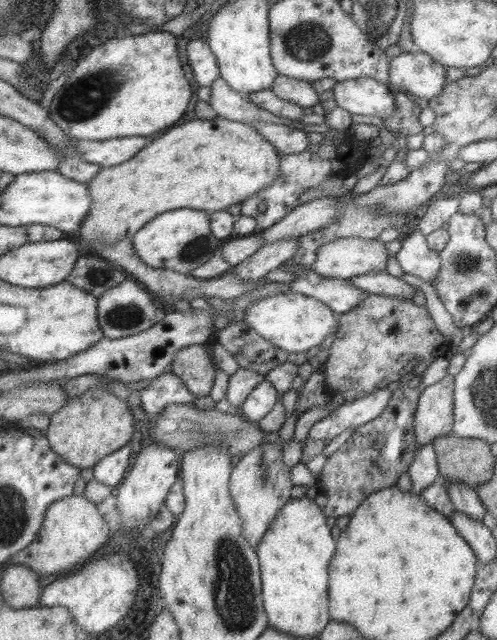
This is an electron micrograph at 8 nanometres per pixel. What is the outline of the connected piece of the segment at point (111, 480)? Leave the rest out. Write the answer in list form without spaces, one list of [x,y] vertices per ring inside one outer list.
[[[125,445],[104,459],[97,461],[93,466],[93,477],[99,483],[113,488],[115,485],[119,485],[119,481],[126,476],[129,465],[131,465],[131,449],[129,445]]]

